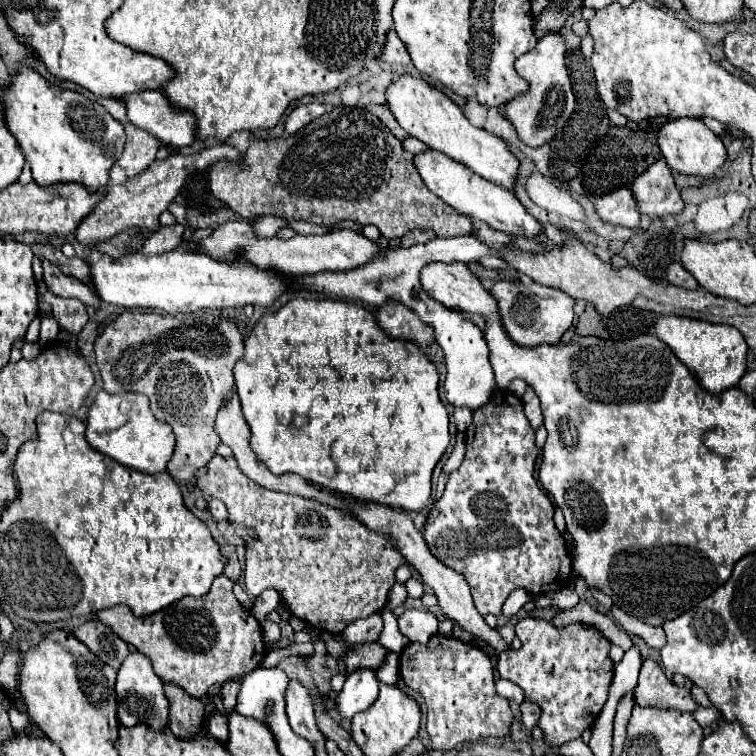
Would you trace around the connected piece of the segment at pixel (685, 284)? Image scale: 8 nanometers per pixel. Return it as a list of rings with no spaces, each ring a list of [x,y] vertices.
[[[673,262],[669,266],[669,272],[667,272],[667,280],[675,286],[681,286],[681,288],[691,288],[691,290],[697,290],[699,288],[699,282],[693,280],[693,276],[689,276],[689,272],[679,264],[679,262]]]

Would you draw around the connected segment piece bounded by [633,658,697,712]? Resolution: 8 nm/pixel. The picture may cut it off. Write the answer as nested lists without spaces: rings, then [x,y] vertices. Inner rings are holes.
[[[647,658],[641,666],[639,682],[633,690],[633,704],[635,706],[653,706],[653,708],[671,708],[681,712],[693,712],[697,708],[695,700],[689,694],[689,688],[677,686],[667,680],[663,668]]]

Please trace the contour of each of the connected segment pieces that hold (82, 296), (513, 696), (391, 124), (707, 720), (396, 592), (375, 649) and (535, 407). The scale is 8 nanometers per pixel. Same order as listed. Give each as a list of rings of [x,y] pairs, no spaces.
[[[43,260],[43,282],[49,286],[49,290],[61,298],[77,298],[83,304],[89,306],[99,306],[97,296],[91,292],[89,286],[81,284],[79,280],[65,276],[55,264],[51,264],[49,260]]]
[[[505,678],[497,680],[497,694],[503,696],[503,698],[507,698],[507,700],[511,700],[511,702],[517,702],[517,704],[523,704],[523,700],[525,700],[521,688],[515,682],[505,680]]]
[[[371,104],[371,106],[367,106],[367,110],[373,112],[373,114],[393,132],[395,138],[399,138],[399,140],[407,140],[407,138],[409,138],[409,134],[397,124],[397,120],[393,118],[393,112],[391,112],[387,106],[373,106],[373,104]]]
[[[711,706],[711,708],[697,708],[695,712],[693,712],[693,718],[701,724],[701,726],[709,726],[714,722],[720,723],[723,715],[715,706]]]
[[[395,584],[395,586],[391,588],[389,600],[387,600],[387,604],[385,604],[385,610],[395,610],[395,608],[403,606],[405,598],[407,598],[407,590],[405,590],[405,586],[403,586],[403,584]]]
[[[363,644],[353,648],[349,654],[345,654],[345,664],[347,670],[355,670],[355,668],[375,668],[375,666],[383,666],[387,660],[389,650],[383,648],[381,644]]]
[[[531,386],[523,394],[523,404],[525,404],[525,414],[527,414],[533,430],[537,430],[543,422],[543,414],[541,414],[541,408],[539,408],[539,398],[535,396],[535,390]]]

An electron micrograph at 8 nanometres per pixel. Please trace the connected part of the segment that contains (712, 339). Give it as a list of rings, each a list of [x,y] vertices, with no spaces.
[[[659,316],[655,322],[655,334],[661,338],[675,356],[693,372],[693,378],[709,392],[719,394],[727,388],[739,384],[741,376],[747,372],[747,342],[741,332],[727,324],[711,324],[705,320],[681,318],[681,316]]]

